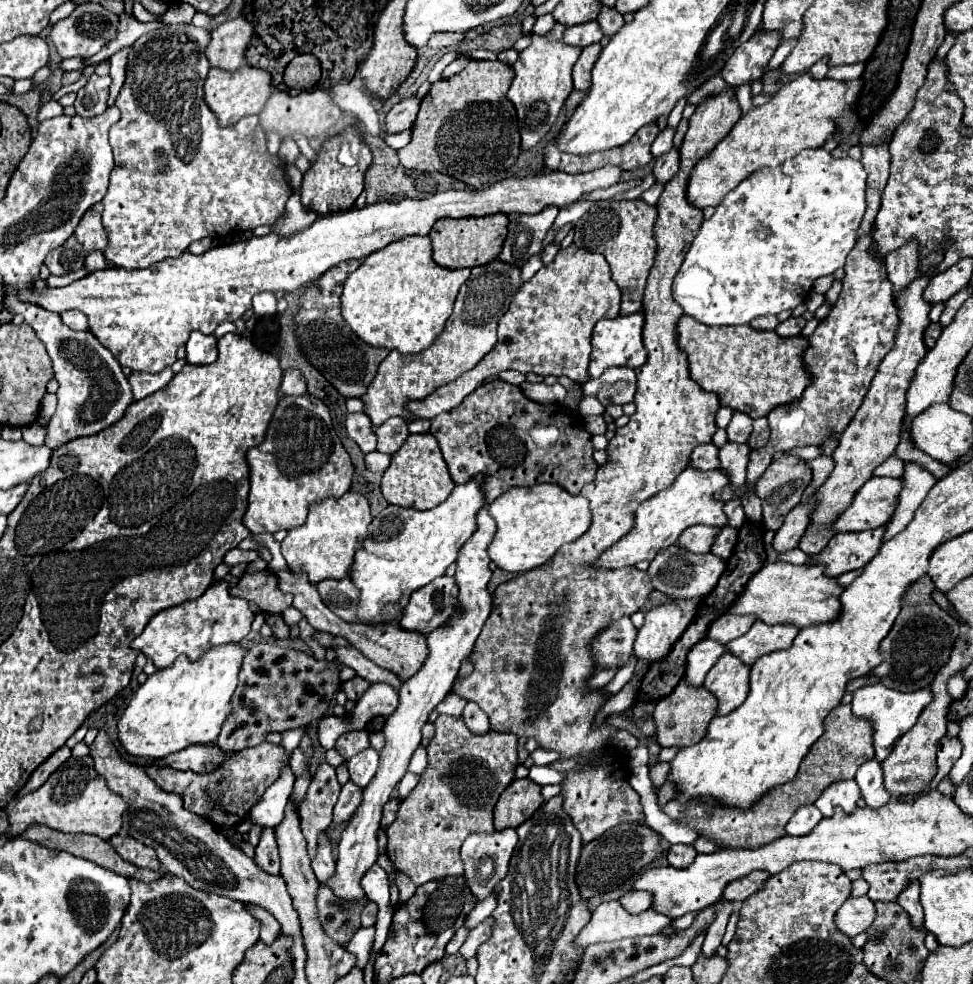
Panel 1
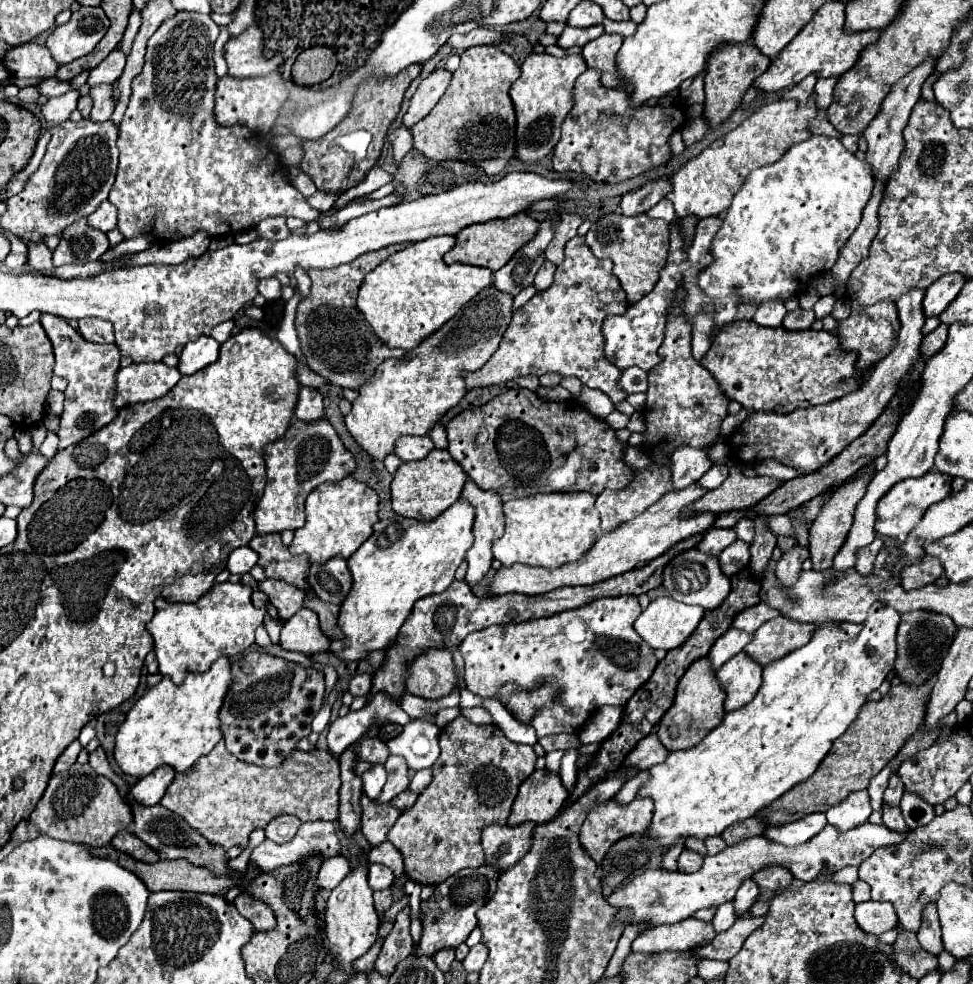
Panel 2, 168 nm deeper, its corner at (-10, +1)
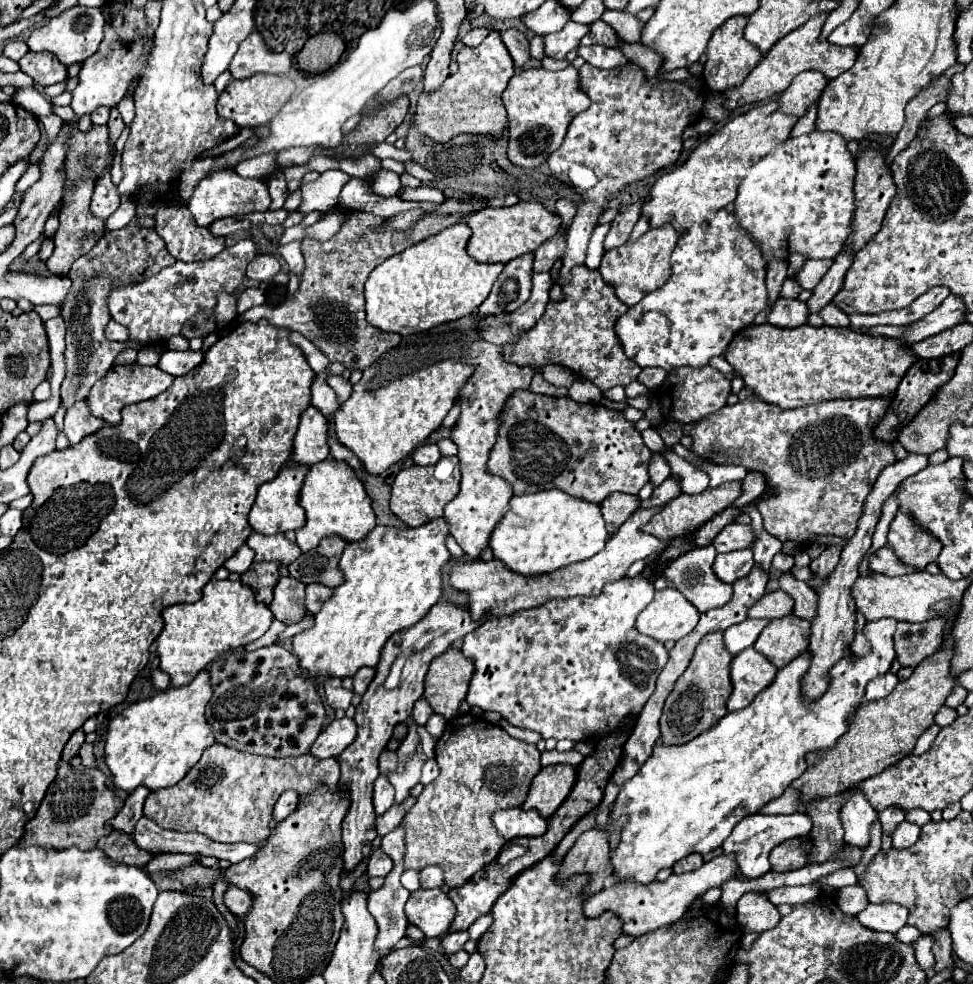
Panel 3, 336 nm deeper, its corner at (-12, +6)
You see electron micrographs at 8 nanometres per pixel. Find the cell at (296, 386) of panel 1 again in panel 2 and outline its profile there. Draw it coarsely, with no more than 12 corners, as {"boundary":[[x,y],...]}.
{"boundary":[[302,387],[294,411],[298,421],[324,419],[322,395]]}

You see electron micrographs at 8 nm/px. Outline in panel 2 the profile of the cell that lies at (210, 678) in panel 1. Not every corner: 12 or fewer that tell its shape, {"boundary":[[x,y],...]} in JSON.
{"boundary":[[230,661],[164,677],[128,711],[114,761],[176,773],[222,739]]}

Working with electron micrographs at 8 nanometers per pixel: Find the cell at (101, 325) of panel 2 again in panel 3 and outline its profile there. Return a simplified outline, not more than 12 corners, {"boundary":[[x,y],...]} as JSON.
{"boundary":[[118,322],[106,324],[106,338],[124,342],[128,340],[128,330]]}

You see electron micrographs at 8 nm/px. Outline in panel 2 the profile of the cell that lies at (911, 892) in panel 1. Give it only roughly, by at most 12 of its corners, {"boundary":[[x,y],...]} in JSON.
{"boundary":[[926,905],[918,941],[936,957],[944,949],[936,905]]}

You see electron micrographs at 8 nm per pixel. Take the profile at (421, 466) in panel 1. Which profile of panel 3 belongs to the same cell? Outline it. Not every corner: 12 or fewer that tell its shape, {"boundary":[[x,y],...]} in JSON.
{"boundary":[[460,460],[440,482],[434,466],[396,474],[390,510],[406,526],[444,516],[458,494]]}

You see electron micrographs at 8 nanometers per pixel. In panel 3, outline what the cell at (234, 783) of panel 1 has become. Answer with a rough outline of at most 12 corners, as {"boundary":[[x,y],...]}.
{"boundary":[[212,744],[148,794],[160,828],[264,842],[280,794],[334,792],[340,766]]}

